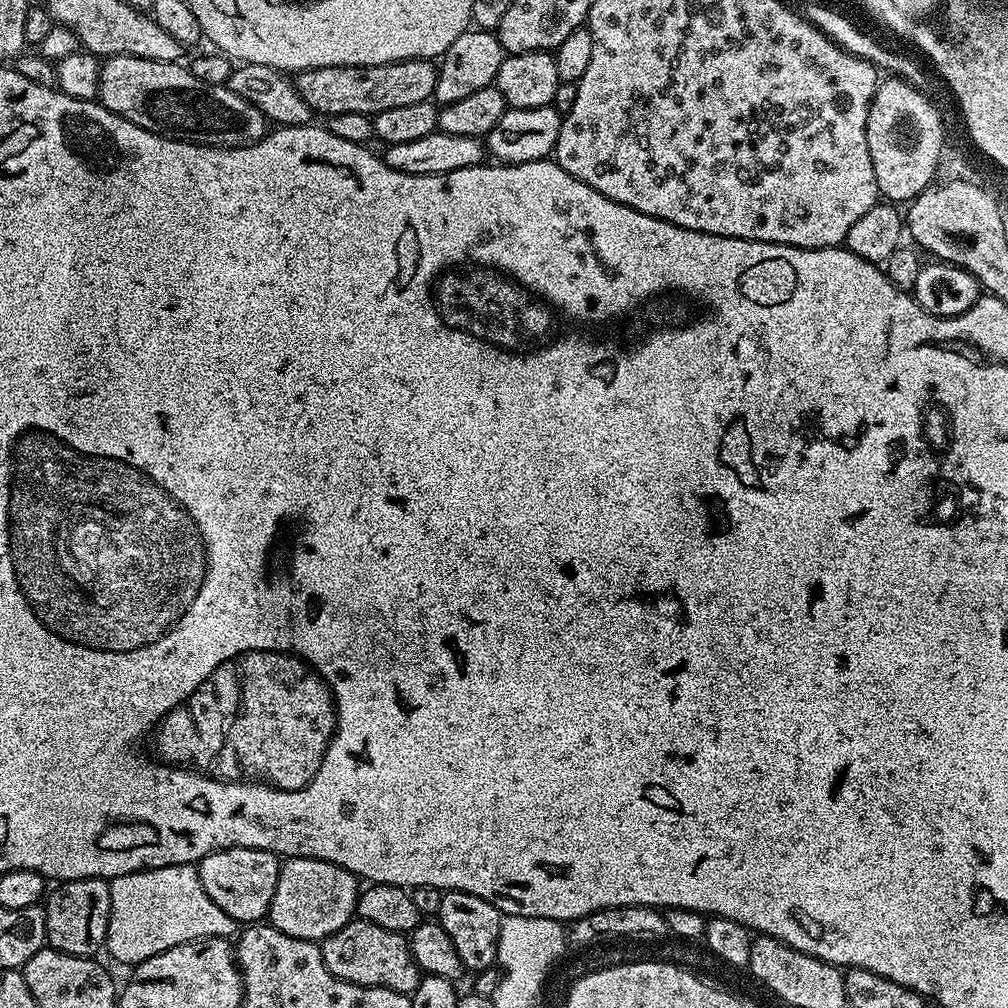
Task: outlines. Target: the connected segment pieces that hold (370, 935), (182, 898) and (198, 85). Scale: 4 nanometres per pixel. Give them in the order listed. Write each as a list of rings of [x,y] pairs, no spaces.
[[[359,918],[349,920],[342,930],[325,938],[320,944],[320,953],[330,974],[363,988],[385,988],[411,994],[422,979],[405,933],[382,930],[382,926],[374,926],[374,922]]]
[[[175,864],[161,868],[143,868],[140,872],[131,872],[112,877],[110,890],[110,922],[106,952],[109,952],[120,964],[135,966],[146,958],[154,958],[154,954],[162,954],[174,946],[182,946],[182,942],[190,942],[198,938],[222,936],[232,938],[237,935],[238,922],[222,910],[222,906],[214,903],[214,898],[202,890],[200,870],[194,864]]]
[[[109,56],[100,65],[99,103],[115,116],[134,122],[171,140],[215,148],[241,148],[257,144],[269,131],[269,121],[246,98],[238,98],[223,84],[210,86],[194,78],[191,67],[180,62],[154,62],[150,58]]]

